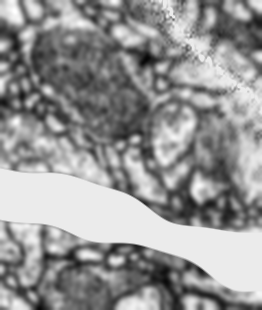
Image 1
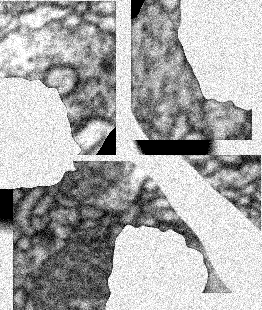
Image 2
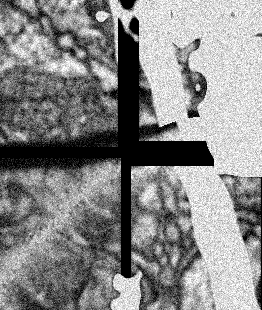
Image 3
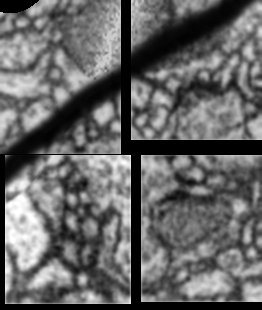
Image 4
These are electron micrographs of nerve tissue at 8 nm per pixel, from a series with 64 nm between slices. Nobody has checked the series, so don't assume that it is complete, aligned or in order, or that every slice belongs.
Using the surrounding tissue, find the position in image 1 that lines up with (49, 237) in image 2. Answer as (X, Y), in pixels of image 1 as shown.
(140, 63)

